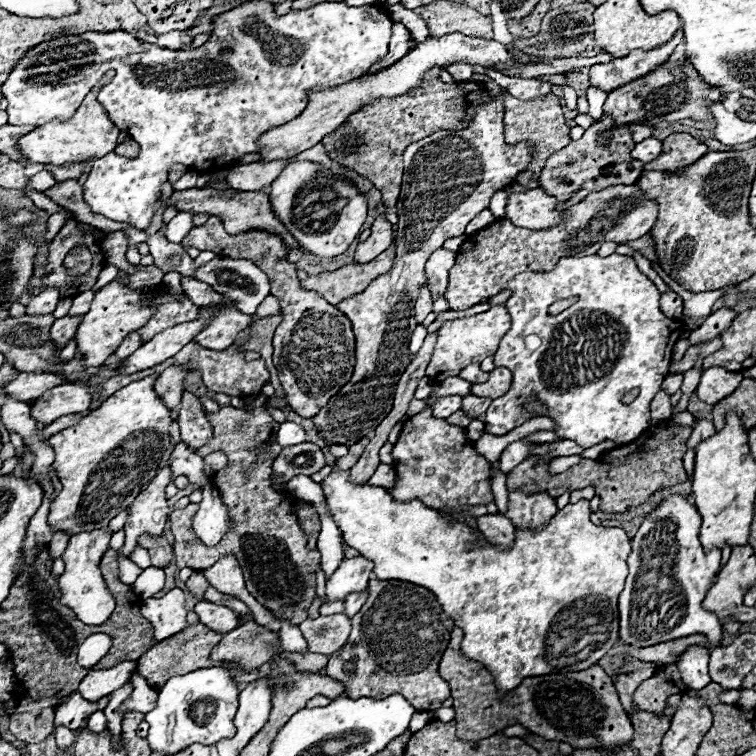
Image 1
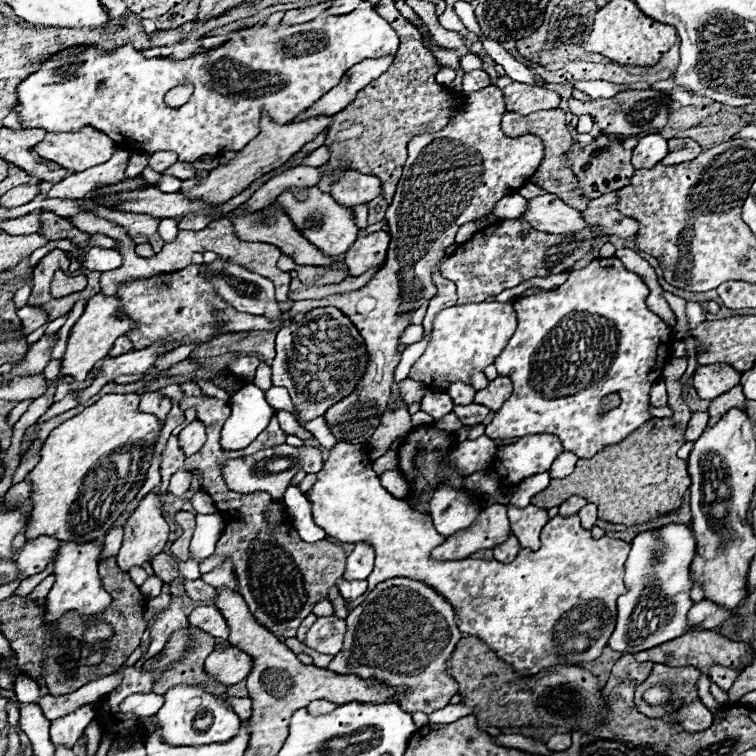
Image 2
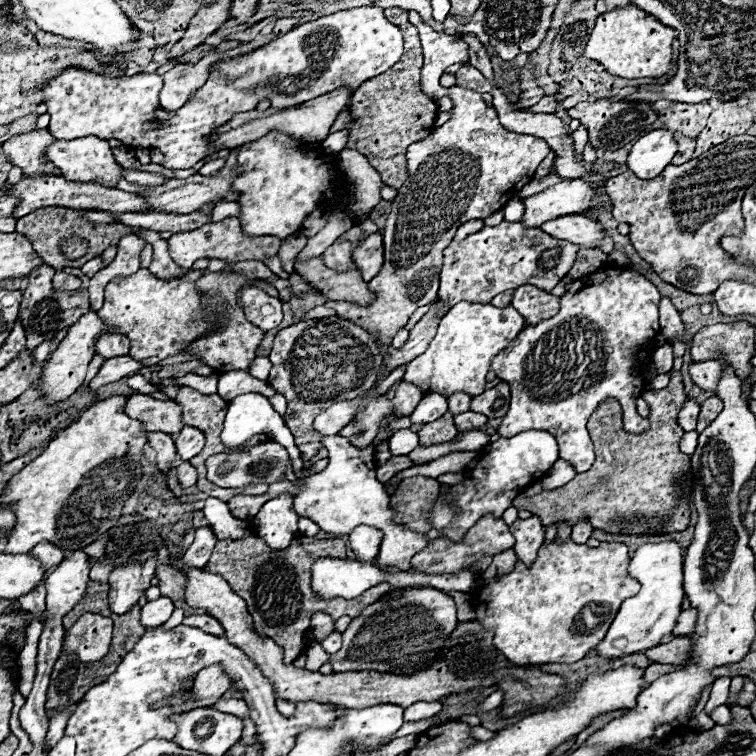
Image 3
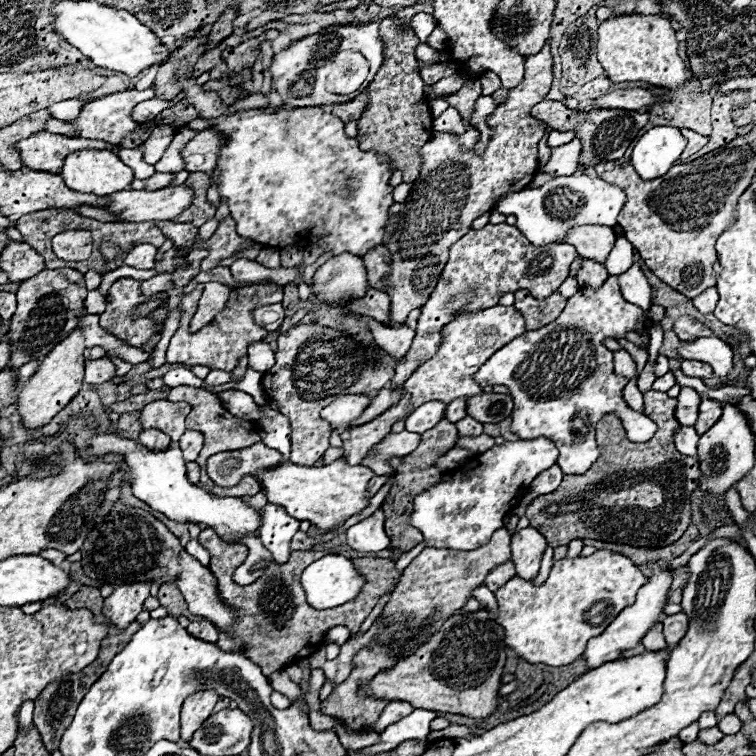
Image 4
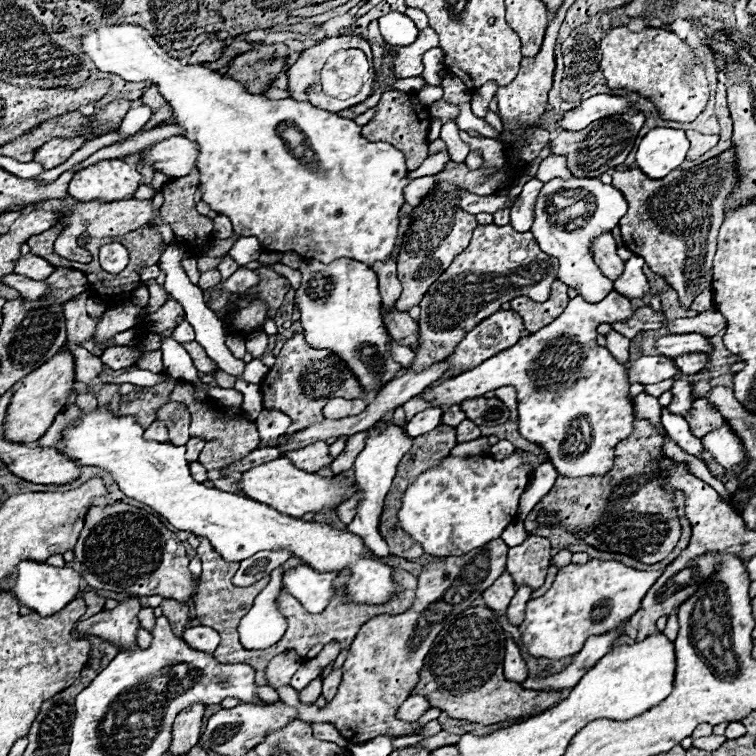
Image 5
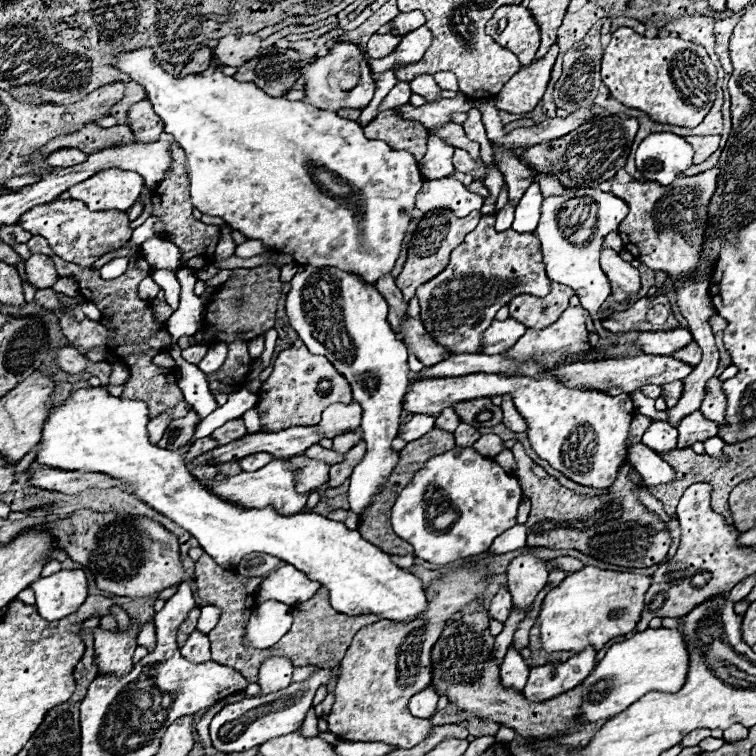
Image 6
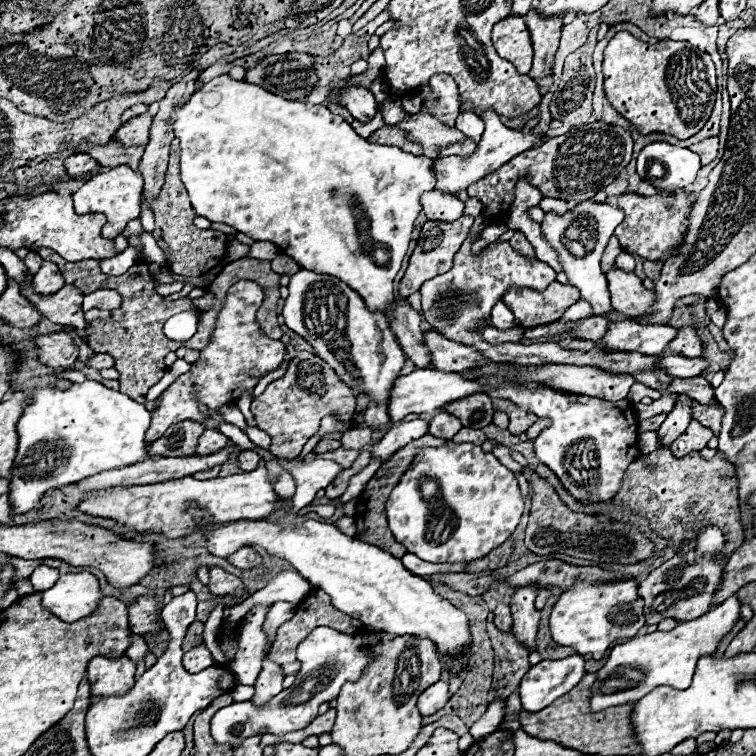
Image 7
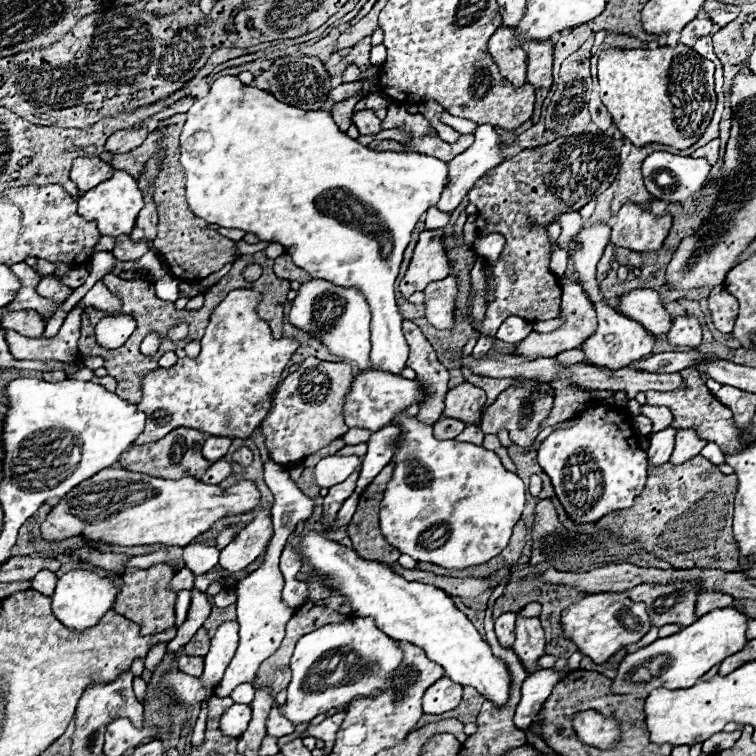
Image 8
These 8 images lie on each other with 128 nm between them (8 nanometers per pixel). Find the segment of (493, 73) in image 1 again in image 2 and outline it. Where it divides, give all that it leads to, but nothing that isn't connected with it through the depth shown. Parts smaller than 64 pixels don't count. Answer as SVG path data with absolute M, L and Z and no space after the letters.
M500 76L496 80L496 86L502 90L506 110L520 112L520 114L532 114L538 110L557 108L560 97L557 93L540 88L540 86L522 84L508 76Z

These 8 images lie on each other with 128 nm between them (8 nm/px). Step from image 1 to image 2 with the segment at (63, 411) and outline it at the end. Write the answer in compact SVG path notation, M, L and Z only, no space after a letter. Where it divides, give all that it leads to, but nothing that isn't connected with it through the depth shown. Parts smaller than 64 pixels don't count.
M152 344L150 348L144 348L144 350L134 350L134 352L126 352L122 356L116 356L116 358L108 358L104 368L101 368L101 376L98 376L92 386L88 386L82 394L80 394L80 402L86 402L90 400L94 394L100 392L102 386L106 386L108 382L114 381L114 379L121 375L130 374L146 374L156 358L160 354L156 354L160 348L160 344Z

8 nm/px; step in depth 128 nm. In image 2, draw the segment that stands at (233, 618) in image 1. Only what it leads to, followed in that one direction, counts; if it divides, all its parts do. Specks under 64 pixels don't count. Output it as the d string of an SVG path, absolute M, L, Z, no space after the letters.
M198 606L196 610L192 610L192 614L188 616L188 624L208 632L210 636L214 636L218 640L228 638L226 620L222 618L222 614L214 606Z

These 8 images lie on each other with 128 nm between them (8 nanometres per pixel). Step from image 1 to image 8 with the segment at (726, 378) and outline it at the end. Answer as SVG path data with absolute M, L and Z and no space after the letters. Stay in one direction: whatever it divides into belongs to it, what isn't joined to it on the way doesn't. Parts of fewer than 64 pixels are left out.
M678 316L674 318L674 326L668 332L668 342L674 346L700 346L702 342L702 328L696 316Z

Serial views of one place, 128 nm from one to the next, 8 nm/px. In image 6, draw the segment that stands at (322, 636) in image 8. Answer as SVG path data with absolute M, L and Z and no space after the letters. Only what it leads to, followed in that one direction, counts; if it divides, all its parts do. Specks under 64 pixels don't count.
M318 666L306 680L302 682L292 682L288 688L268 694L268 696L254 696L254 698L244 698L240 702L224 706L210 722L210 738L214 748L220 752L232 754L232 752L244 752L250 750L258 744L264 744L266 740L296 732L296 728L302 728L302 722L312 708L314 694L320 686L330 684L330 680L338 676L338 668L322 668Z

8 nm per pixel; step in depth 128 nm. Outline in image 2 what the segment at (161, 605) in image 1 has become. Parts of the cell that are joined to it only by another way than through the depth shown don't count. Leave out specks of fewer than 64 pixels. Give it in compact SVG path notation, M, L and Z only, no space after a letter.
M172 596L170 600L170 608L166 612L162 612L156 620L152 620L150 626L150 636L152 636L152 644L144 657L142 657L134 666L142 666L148 659L156 656L156 652L160 652L160 648L164 648L168 636L178 630L188 626L188 618L182 610L182 598L180 596Z

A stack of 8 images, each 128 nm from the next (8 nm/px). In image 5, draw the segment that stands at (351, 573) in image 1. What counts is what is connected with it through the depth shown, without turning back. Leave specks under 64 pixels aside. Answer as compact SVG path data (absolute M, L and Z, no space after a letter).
M392 420L386 422L386 426L382 430L378 430L376 426L368 428L368 440L366 440L366 448L358 454L356 464L354 464L354 472L356 472L356 490L360 490L360 500L358 500L358 510L356 516L352 520L352 524L348 526L348 532L360 536L364 540L364 544L374 552L374 556L390 556L388 554L388 544L382 540L382 536L372 530L372 526L378 526L380 520L380 512L384 506L384 496L390 490L392 478L396 476L396 466L402 460L404 452L408 452L408 448L412 448L412 440L404 436L402 428L396 426Z

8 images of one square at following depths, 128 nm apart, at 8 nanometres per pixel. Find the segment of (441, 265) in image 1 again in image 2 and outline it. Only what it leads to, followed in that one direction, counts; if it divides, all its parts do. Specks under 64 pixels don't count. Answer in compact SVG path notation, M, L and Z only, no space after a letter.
M438 264L436 270L434 270L434 282L436 282L438 294L430 300L430 304L428 304L428 312L426 312L426 318L424 318L424 322L422 322L424 338L432 332L432 320L436 318L436 312L440 312L440 308L448 308L448 306L456 304L456 286L440 276L440 264Z

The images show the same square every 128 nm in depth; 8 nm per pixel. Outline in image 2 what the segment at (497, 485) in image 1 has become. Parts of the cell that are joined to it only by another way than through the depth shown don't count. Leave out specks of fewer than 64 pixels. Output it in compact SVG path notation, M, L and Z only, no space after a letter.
M492 504L490 510L482 510L470 528L460 530L444 540L444 544L432 550L436 560L460 560L478 550L494 548L496 544L508 540L510 524L506 508L502 504Z

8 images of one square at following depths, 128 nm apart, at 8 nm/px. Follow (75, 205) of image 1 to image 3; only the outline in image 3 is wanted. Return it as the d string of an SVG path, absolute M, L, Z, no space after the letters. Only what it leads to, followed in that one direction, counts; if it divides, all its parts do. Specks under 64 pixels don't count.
M144 230L142 234L138 234L140 238L144 238L146 242L150 242L154 246L154 262L150 264L150 272L160 278L160 280L176 280L176 278L182 278L186 276L190 270L184 270L180 268L168 254L168 242L164 242L158 232L154 230Z

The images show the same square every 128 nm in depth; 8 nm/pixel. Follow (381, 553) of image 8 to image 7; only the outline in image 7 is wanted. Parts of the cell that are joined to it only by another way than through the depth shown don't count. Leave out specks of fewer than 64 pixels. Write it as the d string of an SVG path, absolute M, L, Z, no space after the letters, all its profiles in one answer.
M426 434L426 436L422 436L420 440L414 440L412 444L408 444L408 446L404 446L404 448L400 448L400 450L398 450L398 452L396 452L388 462L384 462L384 464L380 466L380 470L374 474L374 478L366 484L364 492L358 496L358 508L356 508L356 516L354 516L354 518L356 518L356 540L364 540L364 542L368 542L368 544L376 544L378 548L384 548L384 552L388 552L388 554L392 554L392 556L396 556L396 558L402 558L402 556L404 556L404 552L406 552L406 550L404 550L404 546L402 546L402 544L398 544L398 542L394 540L392 532L388 530L384 504L386 504L386 500L388 500L390 490L400 482L402 474L404 474L404 472L406 472L406 468L410 466L412 458L420 452L420 448L428 448L428 446L442 446L442 444L446 444L446 440Z

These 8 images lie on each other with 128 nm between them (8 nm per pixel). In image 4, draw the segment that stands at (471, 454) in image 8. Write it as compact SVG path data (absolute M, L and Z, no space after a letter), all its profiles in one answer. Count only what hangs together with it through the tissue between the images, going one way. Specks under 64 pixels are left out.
M548 438L504 442L502 446L476 454L458 468L446 470L438 484L414 498L410 524L424 534L424 542L430 548L476 550L488 544L492 532L504 528L504 518L524 498L530 482L542 470L554 466L556 458L558 448Z

